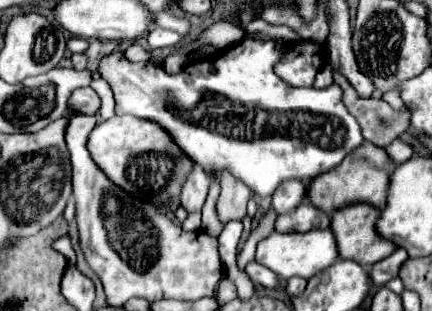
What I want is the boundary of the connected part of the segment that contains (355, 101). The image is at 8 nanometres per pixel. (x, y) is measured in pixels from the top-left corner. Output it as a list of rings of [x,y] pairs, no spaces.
[[[333,73],[333,79],[343,87],[343,103],[361,125],[367,141],[377,147],[387,147],[387,143],[397,139],[407,129],[407,121],[411,117],[407,107],[403,111],[395,111],[385,101],[361,99],[339,73]]]

